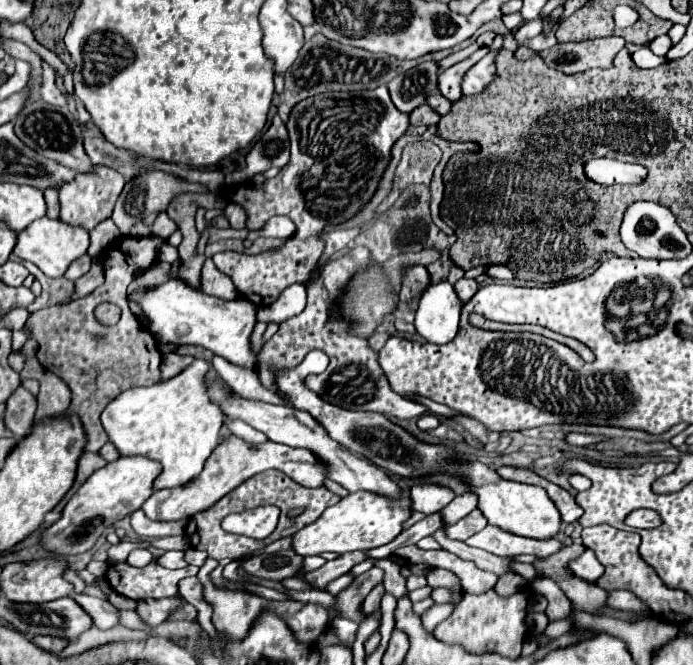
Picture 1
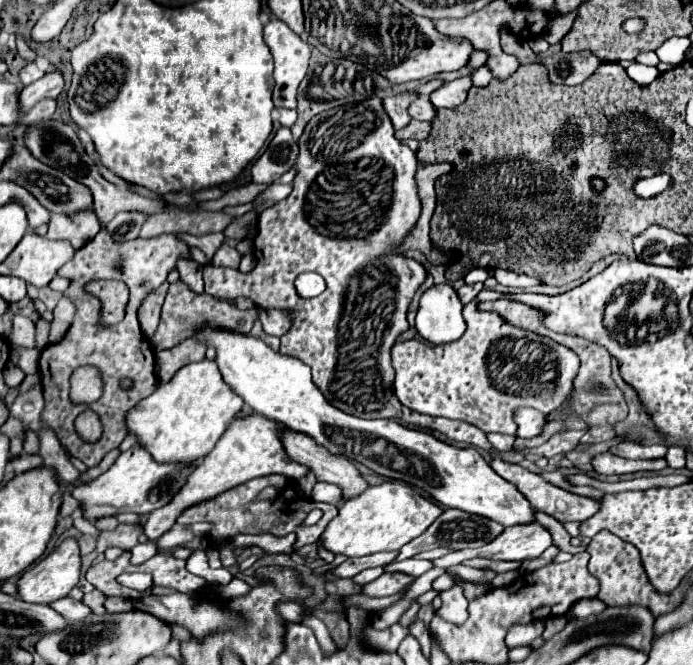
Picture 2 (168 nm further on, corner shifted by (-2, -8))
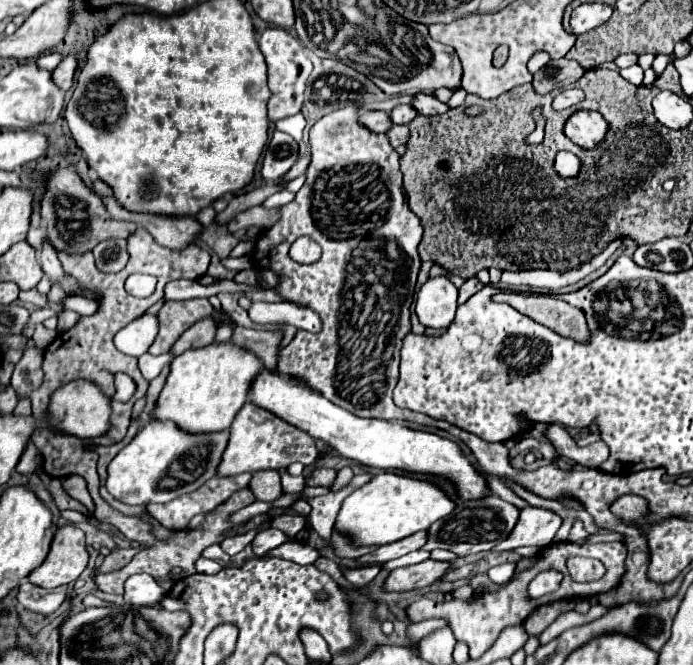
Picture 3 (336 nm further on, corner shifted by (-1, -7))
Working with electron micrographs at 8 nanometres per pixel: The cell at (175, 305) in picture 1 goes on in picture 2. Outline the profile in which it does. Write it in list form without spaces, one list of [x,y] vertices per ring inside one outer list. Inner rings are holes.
[[[207,330],[207,334],[197,336],[201,342],[215,346],[223,380],[245,400],[253,412],[281,422],[295,432],[311,436],[331,454],[357,460],[385,478],[405,480],[407,484],[425,490],[447,508],[479,514],[503,526],[527,524],[533,520],[535,510],[525,496],[519,494],[519,490],[515,490],[515,486],[503,480],[497,472],[493,472],[493,468],[475,448],[451,446],[427,432],[405,428],[393,420],[363,420],[337,410],[313,384],[311,368],[307,364],[293,356],[273,352],[259,338],[225,334],[223,330]]]

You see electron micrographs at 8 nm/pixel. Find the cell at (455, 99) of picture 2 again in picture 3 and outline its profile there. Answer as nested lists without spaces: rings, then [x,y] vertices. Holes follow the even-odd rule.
[[[416,93],[412,105],[422,115],[442,115],[442,113],[446,113],[450,109],[448,103],[438,101],[432,93]]]

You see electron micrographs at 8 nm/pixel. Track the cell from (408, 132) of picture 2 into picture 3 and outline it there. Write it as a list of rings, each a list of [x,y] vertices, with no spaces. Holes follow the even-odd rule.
[[[392,125],[392,129],[386,133],[388,139],[390,139],[390,143],[392,143],[392,147],[406,145],[408,143],[408,137],[410,137],[408,131],[410,131],[408,125]]]

